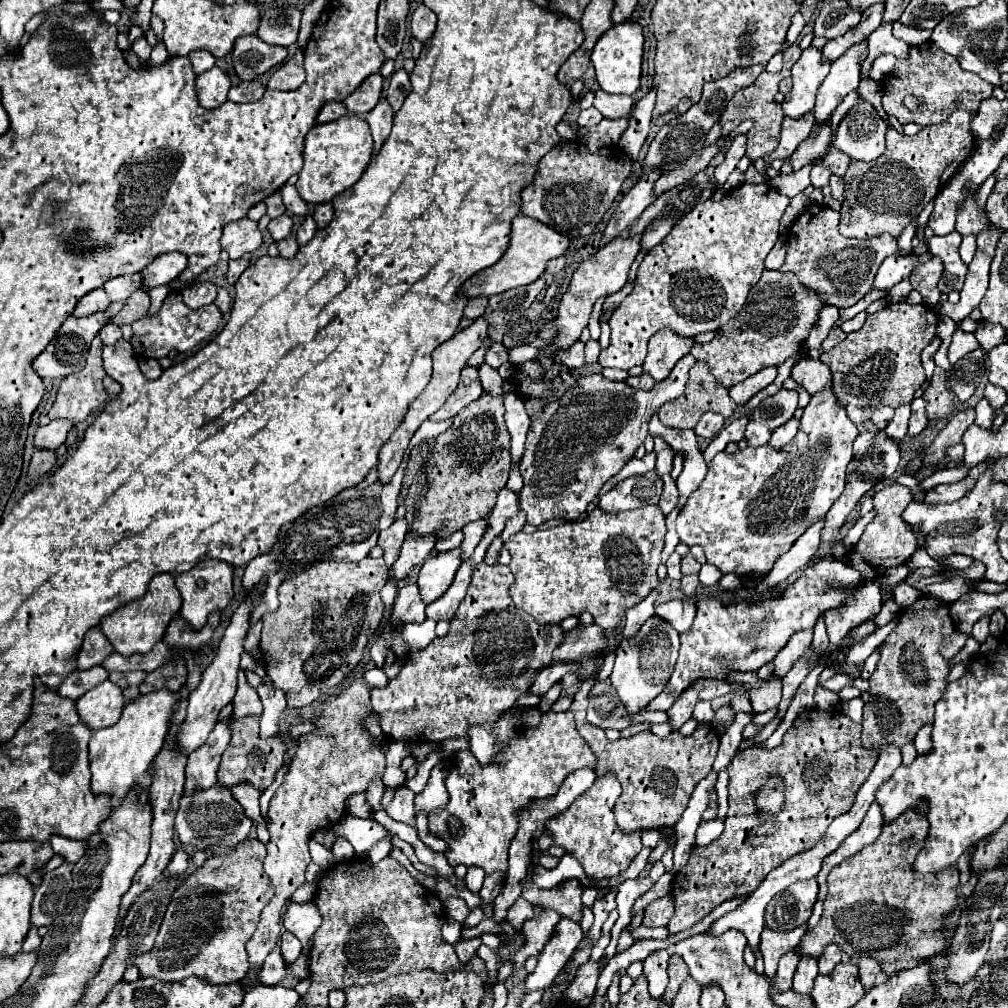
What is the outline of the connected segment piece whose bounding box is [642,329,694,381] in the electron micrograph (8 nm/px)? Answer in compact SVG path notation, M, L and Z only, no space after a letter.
M660 329L648 341L648 355L642 367L656 381L662 381L672 371L672 367L686 353L690 353L692 345L694 345L692 337L680 337L672 329Z

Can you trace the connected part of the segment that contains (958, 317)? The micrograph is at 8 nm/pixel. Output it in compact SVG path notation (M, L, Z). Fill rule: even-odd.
M992 229L990 233L978 235L978 251L972 263L968 265L968 275L960 291L960 301L952 305L952 303L945 303L945 294L940 296L940 314L948 315L956 325L960 325L960 321L966 319L978 307L978 303L982 301L988 289L988 271L990 271L998 237L1000 237L1000 229Z

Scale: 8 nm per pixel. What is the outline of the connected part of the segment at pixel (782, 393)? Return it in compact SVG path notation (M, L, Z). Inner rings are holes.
M780 389L776 395L766 397L754 409L750 423L746 427L746 441L750 447L760 447L770 441L774 429L792 419L798 407L798 393Z

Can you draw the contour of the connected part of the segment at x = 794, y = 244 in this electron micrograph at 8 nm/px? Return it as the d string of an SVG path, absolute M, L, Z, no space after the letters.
M808 205L790 229L786 261L780 271L794 273L800 285L818 293L824 305L846 309L856 305L872 289L880 263L896 253L898 245L888 233L870 239L848 239L840 235L838 223L840 213L826 205Z

